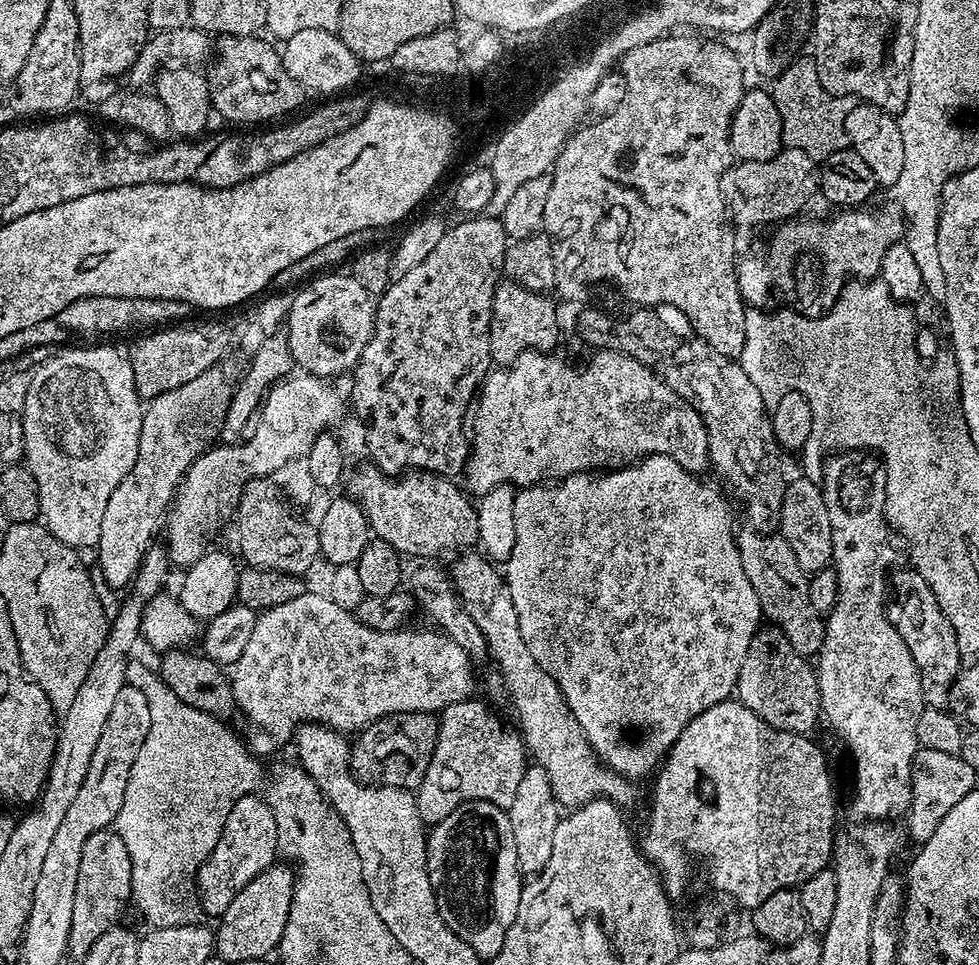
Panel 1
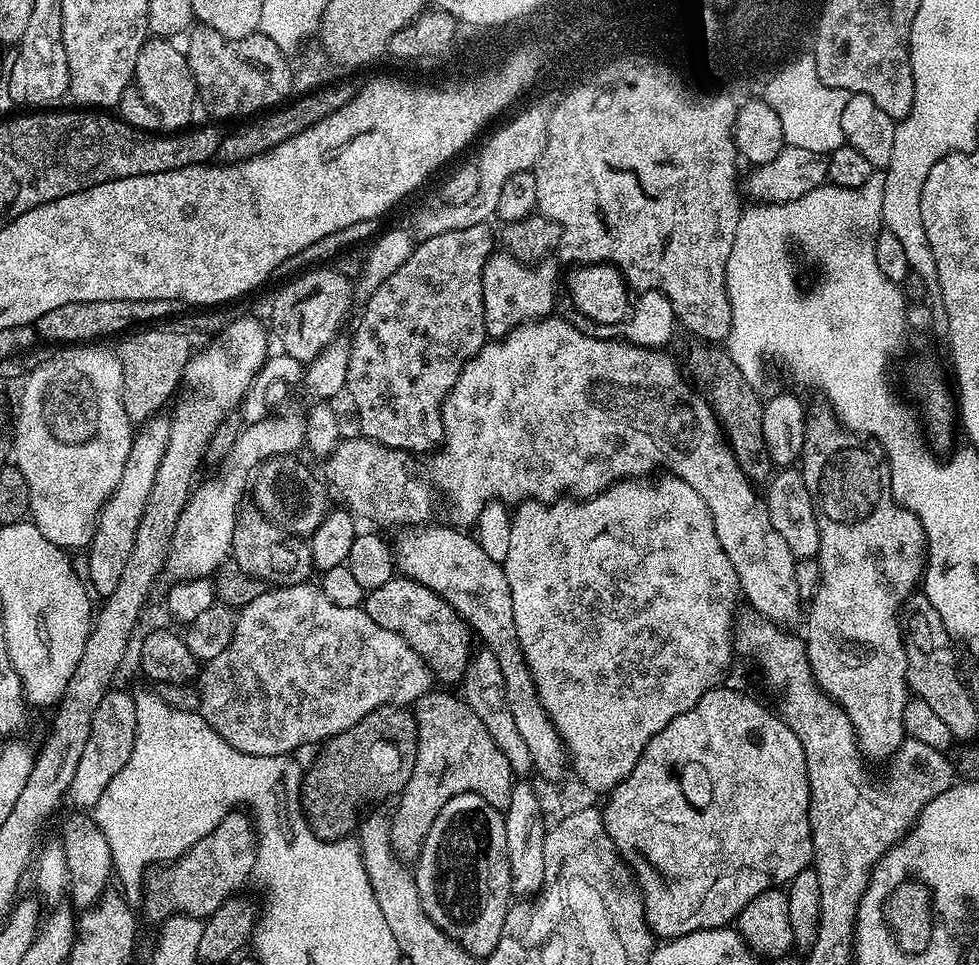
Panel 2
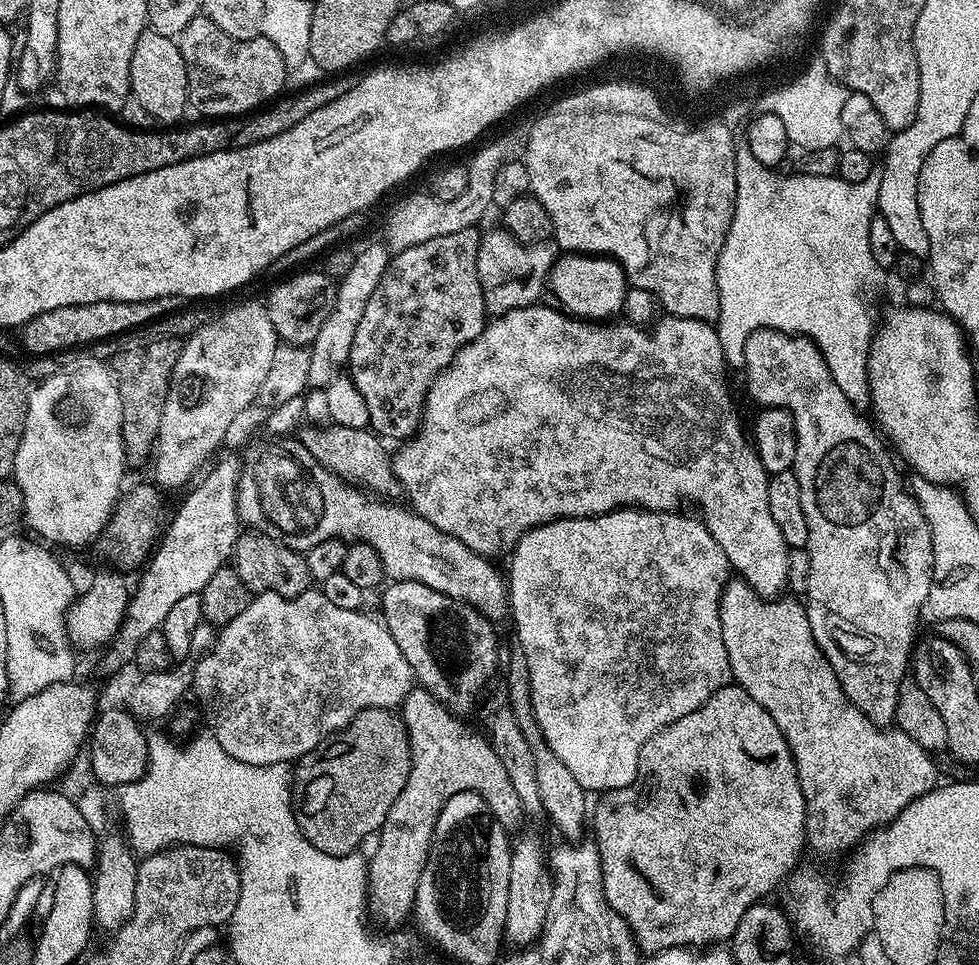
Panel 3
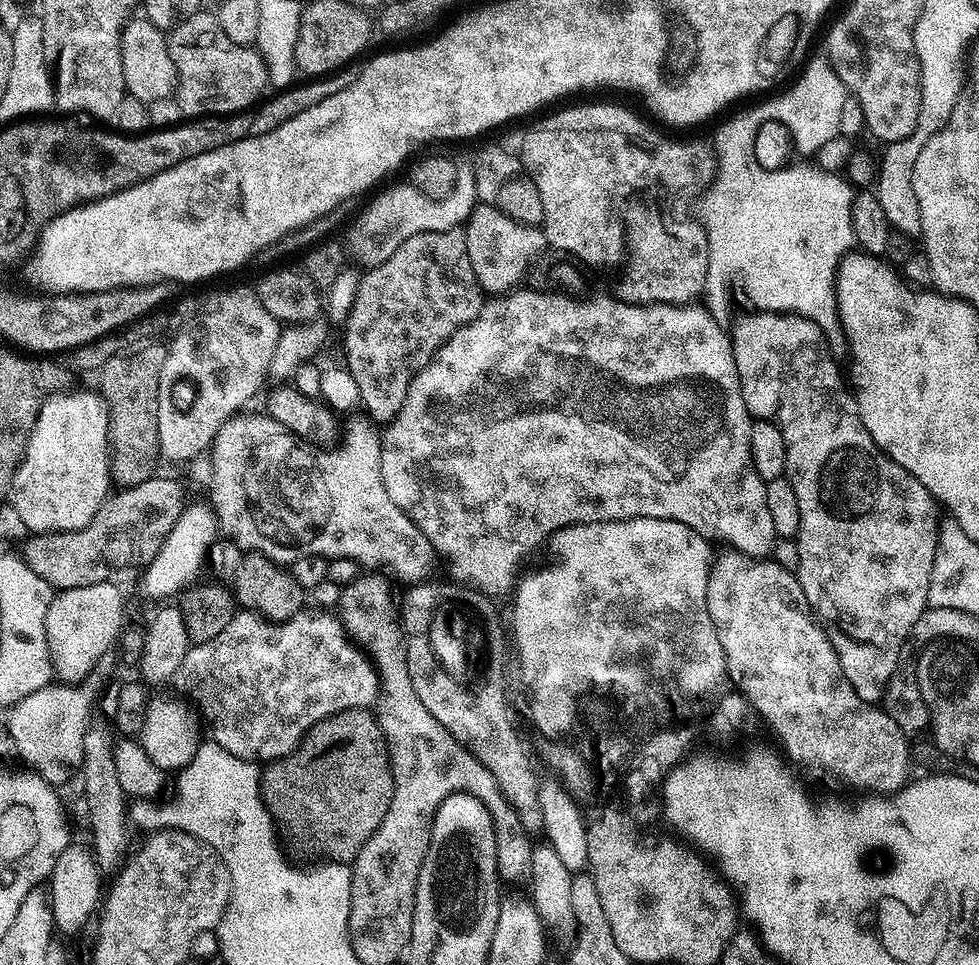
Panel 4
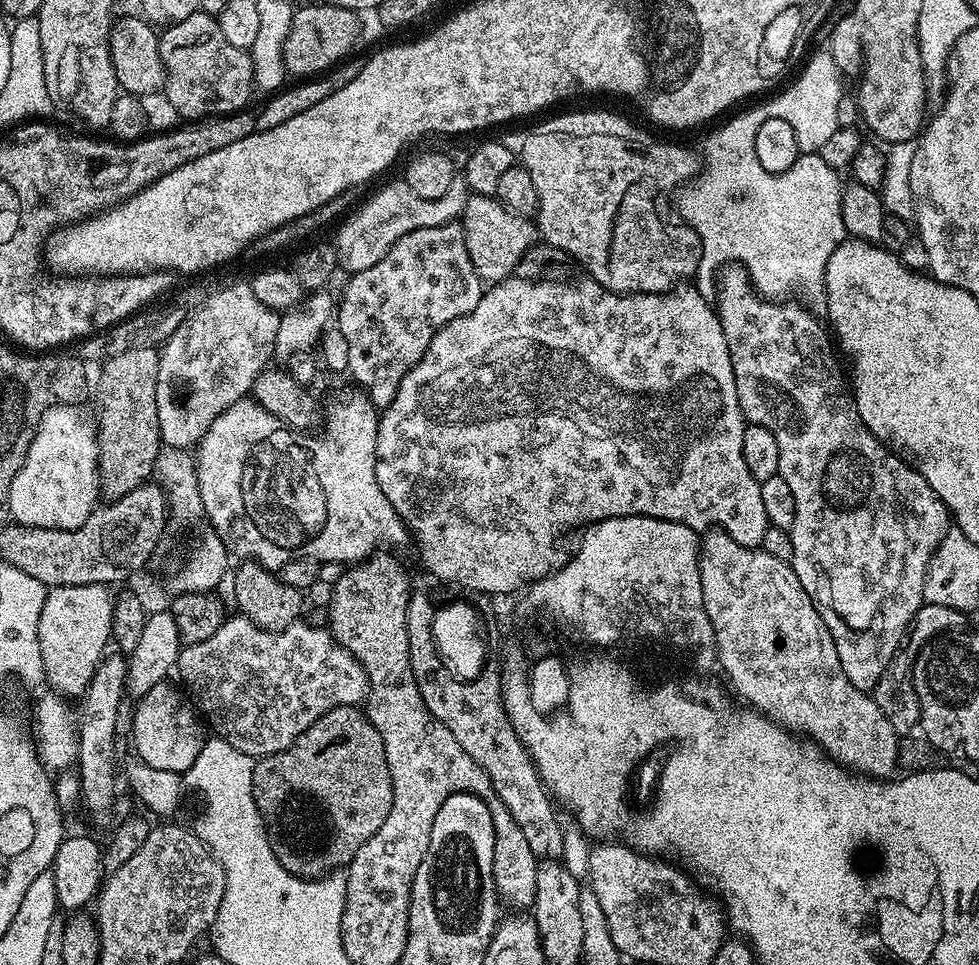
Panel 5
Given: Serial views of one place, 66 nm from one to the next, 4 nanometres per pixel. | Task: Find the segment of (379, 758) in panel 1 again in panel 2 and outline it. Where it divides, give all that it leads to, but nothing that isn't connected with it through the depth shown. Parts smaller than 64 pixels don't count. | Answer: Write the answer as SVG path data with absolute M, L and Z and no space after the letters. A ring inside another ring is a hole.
M404 706L374 710L350 730L333 736L319 749L312 769L302 776L298 800L312 833L320 840L345 839L357 827L356 811L367 800L399 797L414 774L417 746L416 717Z

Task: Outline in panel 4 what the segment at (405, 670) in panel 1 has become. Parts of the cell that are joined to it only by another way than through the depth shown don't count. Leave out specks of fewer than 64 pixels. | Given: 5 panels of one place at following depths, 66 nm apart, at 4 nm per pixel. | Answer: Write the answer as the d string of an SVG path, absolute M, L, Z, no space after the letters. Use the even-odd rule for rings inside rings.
M247 610L237 611L233 620L220 634L208 642L193 644L189 648L186 658L182 658L182 666L178 673L178 681L184 687L183 695L198 709L206 728L212 731L211 739L222 750L234 754L243 760L253 762L271 762L280 760L283 756L289 756L295 748L299 748L304 742L304 737L308 735L316 724L322 722L328 716L334 716L339 712L345 712L351 708L371 709L377 703L378 697L382 692L382 677L378 671L377 665L370 659L369 653L350 635L347 628L341 623L339 615L333 614L328 610L301 610L295 612L288 620L279 622L269 619L267 616Z

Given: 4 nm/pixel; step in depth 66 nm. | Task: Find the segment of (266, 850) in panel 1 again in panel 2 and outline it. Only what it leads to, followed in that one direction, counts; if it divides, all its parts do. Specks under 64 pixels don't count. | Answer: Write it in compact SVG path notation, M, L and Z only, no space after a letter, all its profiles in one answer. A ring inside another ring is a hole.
M243 811L228 813L211 835L202 838L184 856L153 871L146 880L142 908L157 922L177 914L197 918L213 916L258 868L258 832Z

